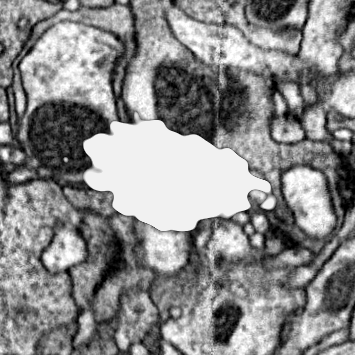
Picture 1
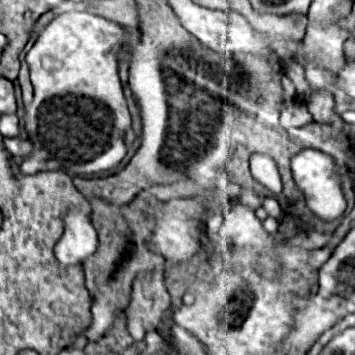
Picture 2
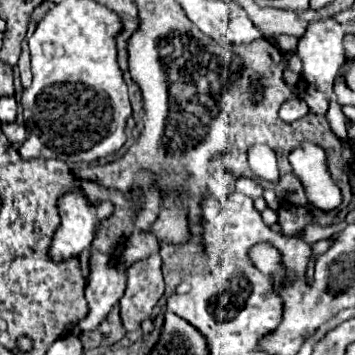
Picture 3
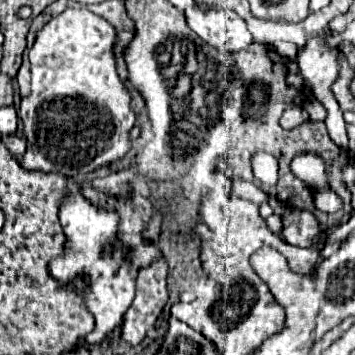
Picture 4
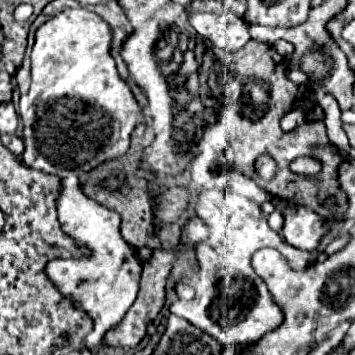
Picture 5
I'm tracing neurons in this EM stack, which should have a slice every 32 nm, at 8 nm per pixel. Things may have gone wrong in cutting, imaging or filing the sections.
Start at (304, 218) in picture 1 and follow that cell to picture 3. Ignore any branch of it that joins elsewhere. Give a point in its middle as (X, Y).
(309, 162)

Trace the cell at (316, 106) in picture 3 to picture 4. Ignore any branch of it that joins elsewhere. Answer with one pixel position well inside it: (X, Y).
(317, 112)

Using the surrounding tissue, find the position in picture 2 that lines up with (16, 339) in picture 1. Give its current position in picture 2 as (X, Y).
(31, 331)

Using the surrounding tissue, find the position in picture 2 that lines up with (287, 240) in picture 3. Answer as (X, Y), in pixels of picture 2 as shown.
(291, 247)

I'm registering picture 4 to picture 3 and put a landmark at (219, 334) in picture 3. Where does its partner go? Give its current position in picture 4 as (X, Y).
(225, 343)

